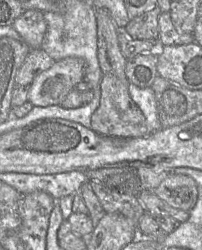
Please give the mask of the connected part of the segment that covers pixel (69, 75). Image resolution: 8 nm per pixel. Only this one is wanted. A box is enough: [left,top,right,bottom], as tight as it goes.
[28,57,84,107]

